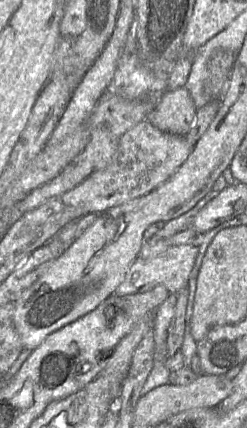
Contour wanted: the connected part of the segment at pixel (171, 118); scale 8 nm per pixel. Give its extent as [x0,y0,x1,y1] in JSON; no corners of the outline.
[145,87,196,136]

